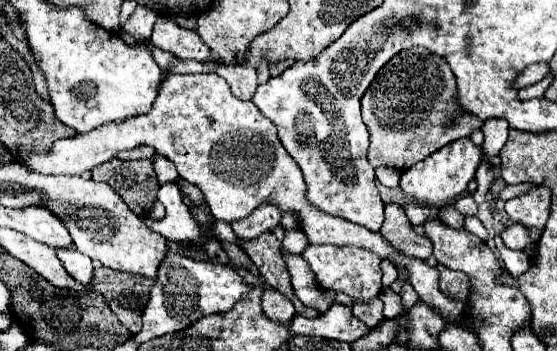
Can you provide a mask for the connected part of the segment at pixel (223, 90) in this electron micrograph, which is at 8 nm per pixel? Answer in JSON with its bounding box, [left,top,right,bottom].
[24,73,466,321]

